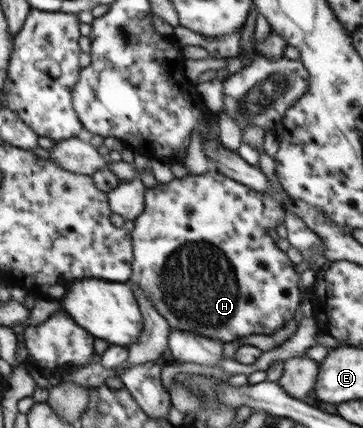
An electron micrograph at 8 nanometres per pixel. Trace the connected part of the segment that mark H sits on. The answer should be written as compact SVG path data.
M212 169L199 176L190 174L184 178L174 178L168 184L157 183L154 188L146 188L144 202L145 210L134 221L135 226L130 233L133 262L129 278L133 281L133 285L141 287L143 295L152 302L157 312L168 320L170 330L184 330L207 338L233 342L233 340L242 340L251 334L273 335L293 318L295 310L302 304L301 289L303 290L304 287L301 285L300 274L295 271L296 264L291 262L286 253L281 251L267 234L270 228L276 228L280 223L285 222L286 210L279 202L274 201L267 193L249 190L247 186Z

